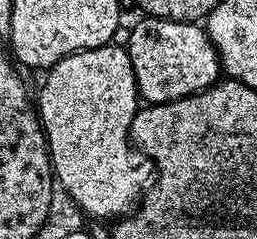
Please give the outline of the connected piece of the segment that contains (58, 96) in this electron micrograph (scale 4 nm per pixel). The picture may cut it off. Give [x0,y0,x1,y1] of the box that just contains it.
[39,45,156,221]

